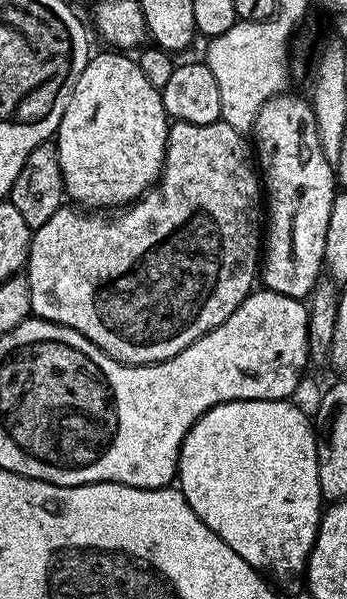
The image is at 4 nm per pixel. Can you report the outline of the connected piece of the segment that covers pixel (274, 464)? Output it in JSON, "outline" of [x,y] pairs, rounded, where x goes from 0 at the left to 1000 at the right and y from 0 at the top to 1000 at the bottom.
{"outline":[[[833,666],[622,676],[556,708],[522,741],[522,766],[510,773],[522,825],[562,860],[744,957],[844,970],[882,955],[931,861],[916,741],[905,705]]]}

